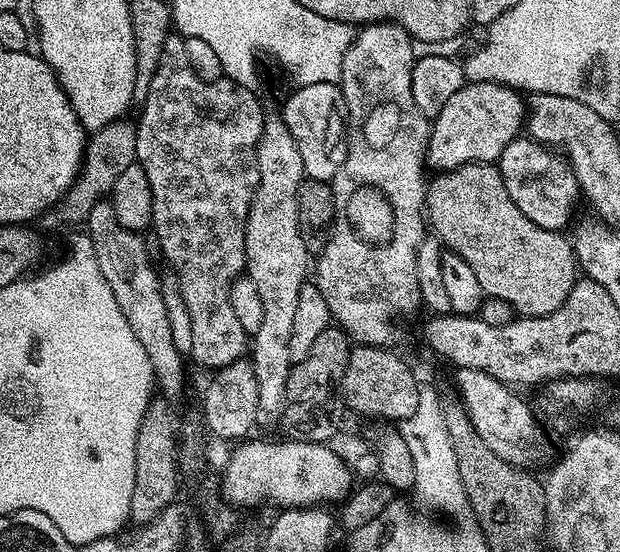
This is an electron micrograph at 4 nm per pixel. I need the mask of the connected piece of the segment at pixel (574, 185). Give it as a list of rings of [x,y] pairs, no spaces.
[[[521,135],[508,144],[506,151],[502,151],[498,168],[510,199],[514,199],[518,211],[522,211],[530,223],[543,229],[560,231],[565,228],[563,225],[568,221],[568,208],[575,197],[581,196],[580,184],[576,182],[567,156]]]

